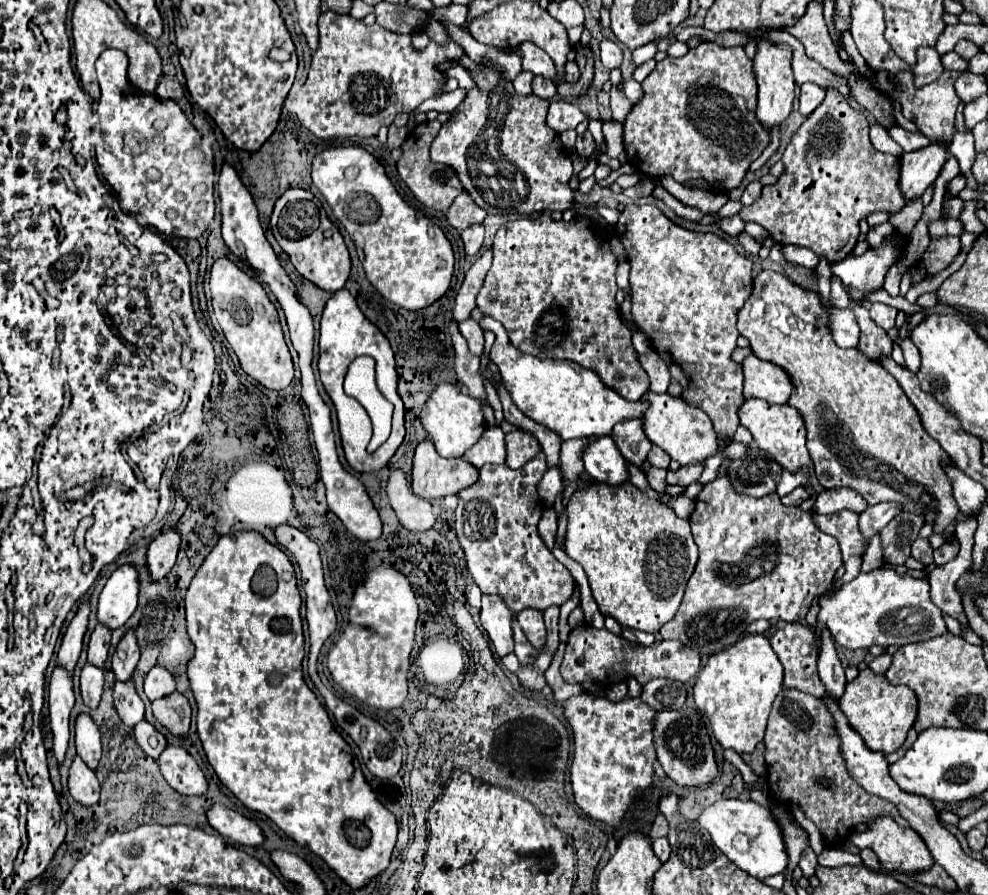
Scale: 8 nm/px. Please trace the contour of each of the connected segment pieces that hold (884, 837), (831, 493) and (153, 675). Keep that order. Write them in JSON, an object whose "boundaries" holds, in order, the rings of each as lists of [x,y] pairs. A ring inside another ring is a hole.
{"boundaries":[[[[880,816],[880,820],[870,820],[864,832],[852,836],[852,842],[858,848],[874,850],[884,870],[900,870],[904,874],[914,874],[914,872],[920,872],[932,866],[932,856],[926,844],[922,842],[922,838],[912,828],[898,826],[890,816]]],[[[834,488],[834,490],[824,490],[816,502],[814,502],[814,510],[818,514],[832,514],[838,510],[854,510],[858,514],[862,514],[866,510],[868,504],[864,498],[858,496],[856,492],[852,492],[850,488]]],[[[154,666],[148,674],[146,674],[146,680],[144,680],[144,694],[148,696],[150,702],[170,694],[176,690],[176,684],[174,684],[174,676],[162,668],[162,666]]]]}

